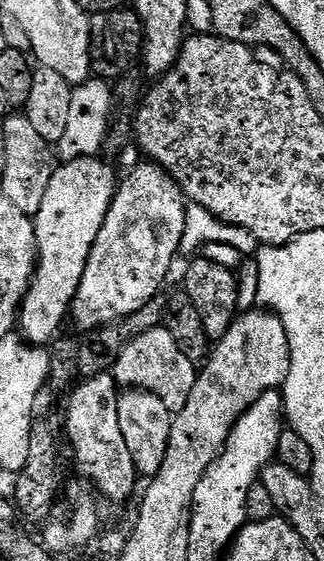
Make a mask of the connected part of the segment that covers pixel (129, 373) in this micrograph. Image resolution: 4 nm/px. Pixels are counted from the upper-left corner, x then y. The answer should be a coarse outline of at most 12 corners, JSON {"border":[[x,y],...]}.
{"border":[[161,326],[136,337],[112,374],[119,388],[184,409],[196,364]]}

